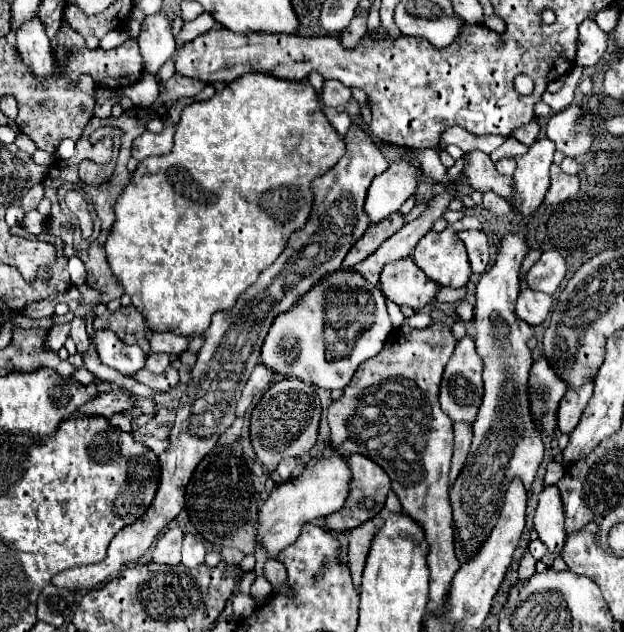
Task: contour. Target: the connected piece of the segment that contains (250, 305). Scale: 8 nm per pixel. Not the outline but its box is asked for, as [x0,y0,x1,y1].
[52,125,388,591]

